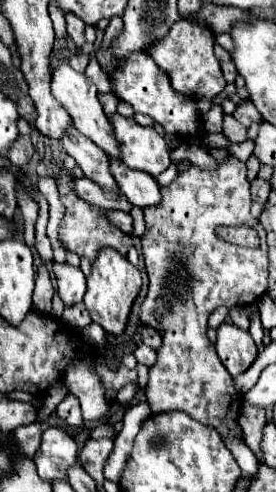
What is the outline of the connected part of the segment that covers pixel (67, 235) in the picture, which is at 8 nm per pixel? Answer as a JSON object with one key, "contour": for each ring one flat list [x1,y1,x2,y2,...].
{"contour":[[55,175,55,179,57,179,59,193,61,193,61,201,63,201,65,209,67,209,67,211,65,211,65,217,63,217,63,221,61,221,61,229,59,229,59,239,61,239,61,243,63,243,69,251,87,257,89,261,93,261,93,259,97,257,97,251,103,249,103,247,113,247,113,249,117,249,119,253,127,255,127,251,129,251,129,247,131,247,131,243,133,243,131,237,129,237,127,233,123,233,119,227,107,223,99,207,95,207,95,205,91,205,91,203,87,203,87,201,83,201,83,199,79,199,79,197,73,193,73,189,71,189,71,177,69,177,69,175]]}

